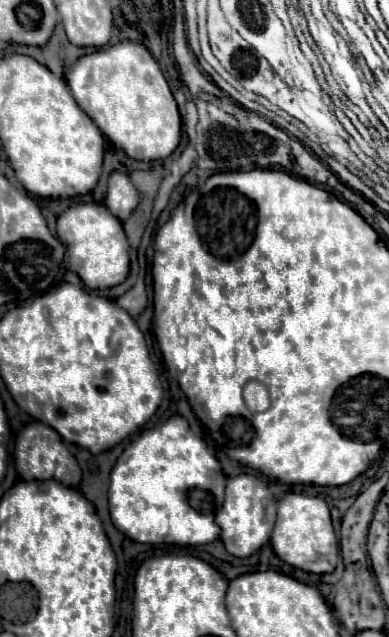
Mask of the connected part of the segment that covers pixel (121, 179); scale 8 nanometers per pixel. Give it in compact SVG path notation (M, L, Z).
M114 171L110 175L108 193L106 193L104 203L110 209L110 213L114 213L114 217L118 217L120 221L126 221L130 217L130 213L136 209L138 191L126 173Z

